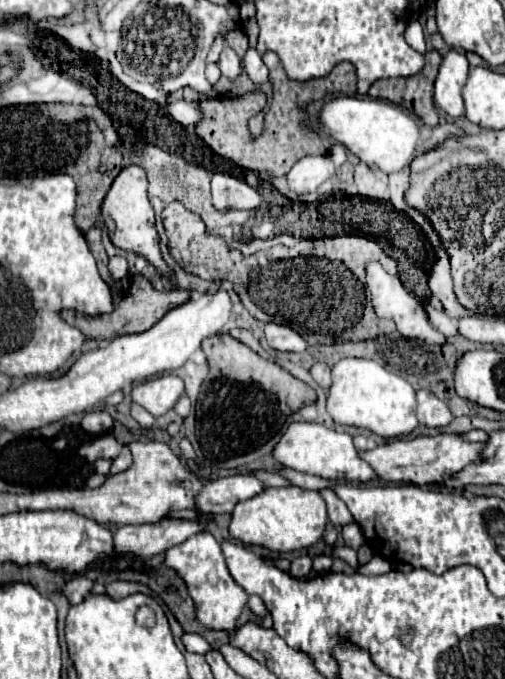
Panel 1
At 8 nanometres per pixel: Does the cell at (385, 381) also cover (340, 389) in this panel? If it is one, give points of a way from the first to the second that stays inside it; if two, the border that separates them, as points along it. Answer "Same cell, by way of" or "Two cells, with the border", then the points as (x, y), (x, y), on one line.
Same cell, by way of (360, 380)

